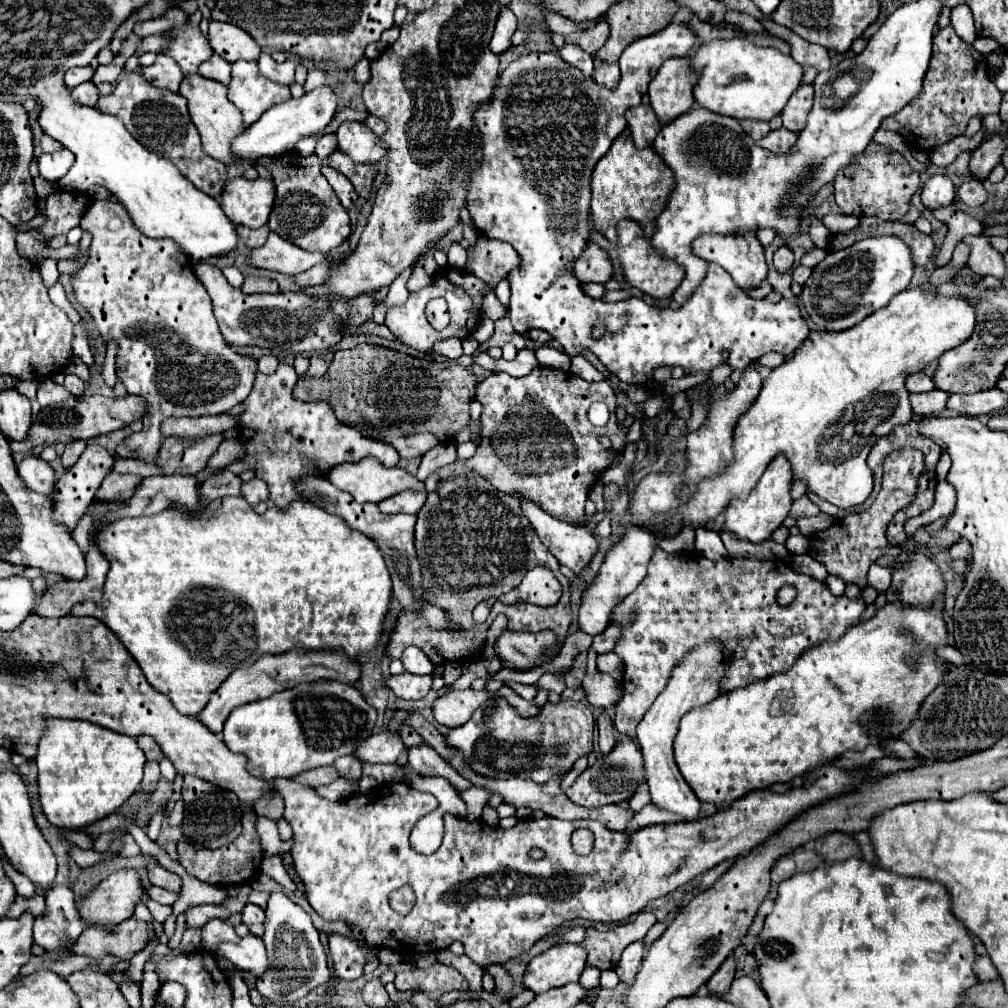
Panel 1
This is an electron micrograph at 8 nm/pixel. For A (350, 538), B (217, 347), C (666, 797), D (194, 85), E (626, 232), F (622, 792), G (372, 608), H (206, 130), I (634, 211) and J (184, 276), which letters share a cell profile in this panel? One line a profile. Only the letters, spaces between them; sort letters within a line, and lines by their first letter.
A G
B J
C
D H
E
F
I

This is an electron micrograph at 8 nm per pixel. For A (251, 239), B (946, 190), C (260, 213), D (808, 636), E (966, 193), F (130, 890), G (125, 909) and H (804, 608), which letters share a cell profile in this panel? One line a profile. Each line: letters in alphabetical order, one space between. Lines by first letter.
A
B
C
D H
E
F G

